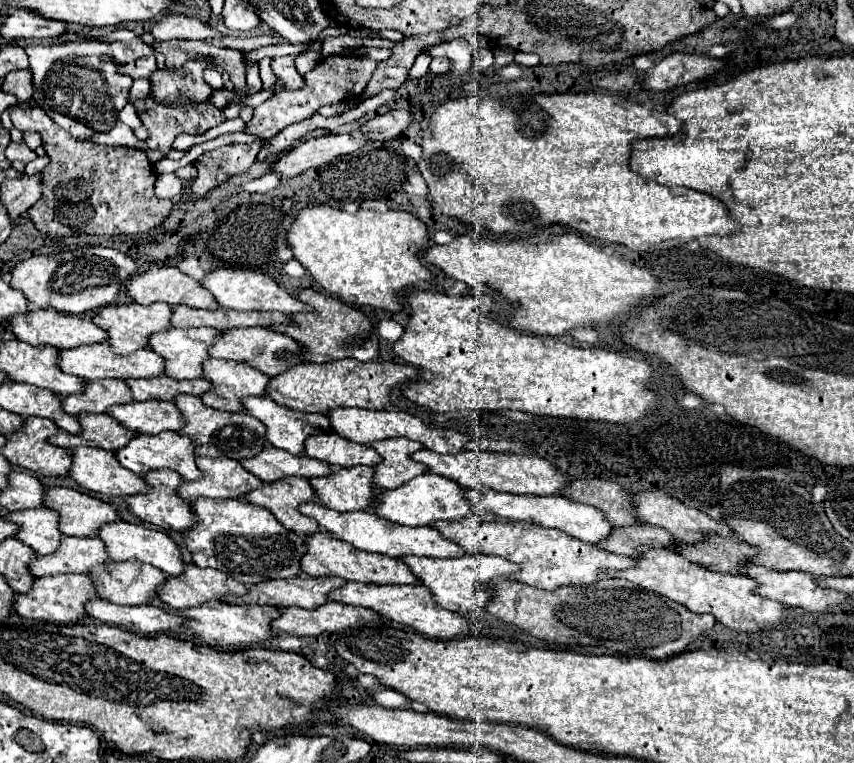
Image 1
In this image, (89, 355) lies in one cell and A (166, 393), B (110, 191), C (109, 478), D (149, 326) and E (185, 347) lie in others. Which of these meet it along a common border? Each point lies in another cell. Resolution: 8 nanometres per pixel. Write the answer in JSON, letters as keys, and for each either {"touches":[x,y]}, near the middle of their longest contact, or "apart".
{"A":{"touches":[142,377]},"B":"apart","C":"apart","D":{"touches":[122,354]},"E":{"touches":[158,356]}}

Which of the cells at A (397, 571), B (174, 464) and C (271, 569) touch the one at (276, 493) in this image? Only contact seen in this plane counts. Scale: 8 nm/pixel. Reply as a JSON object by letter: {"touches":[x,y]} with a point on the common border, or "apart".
{"A":{"touches":[312,533]},"B":"apart","C":{"touches":[273,517]}}

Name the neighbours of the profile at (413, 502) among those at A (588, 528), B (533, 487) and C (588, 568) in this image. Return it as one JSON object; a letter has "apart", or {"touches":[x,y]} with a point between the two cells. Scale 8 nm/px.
{"A":{"touches":[469,501]},"B":{"touches":[447,479]},"C":{"touches":[451,520]}}

